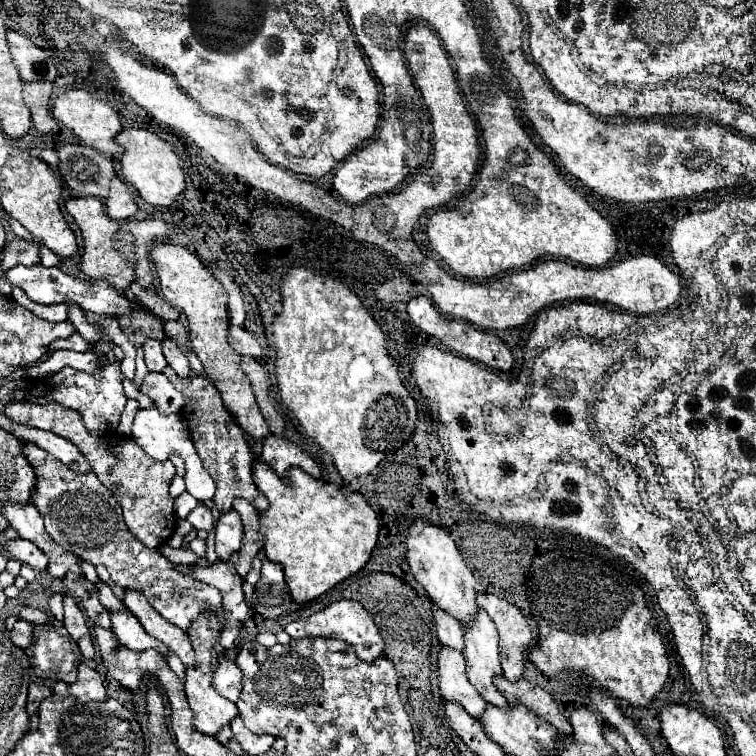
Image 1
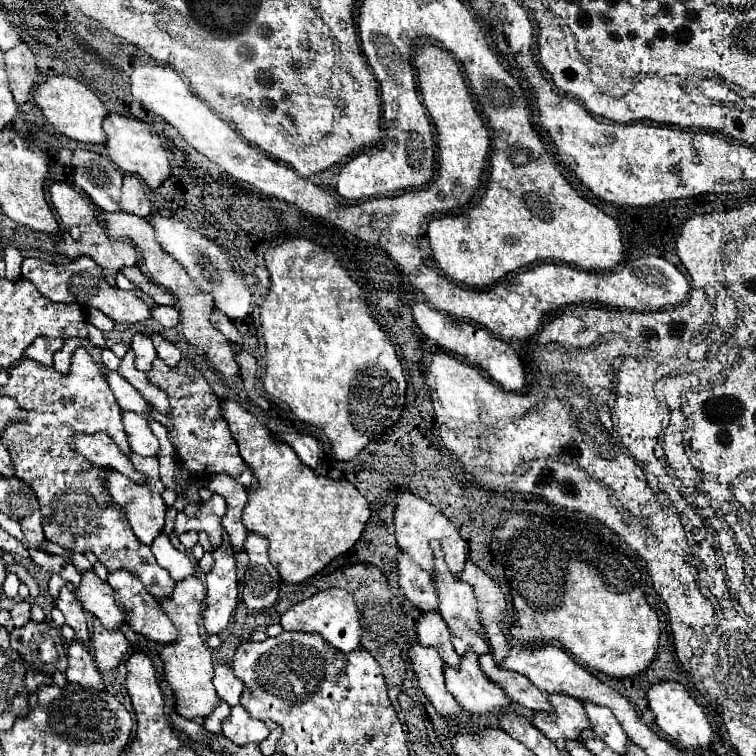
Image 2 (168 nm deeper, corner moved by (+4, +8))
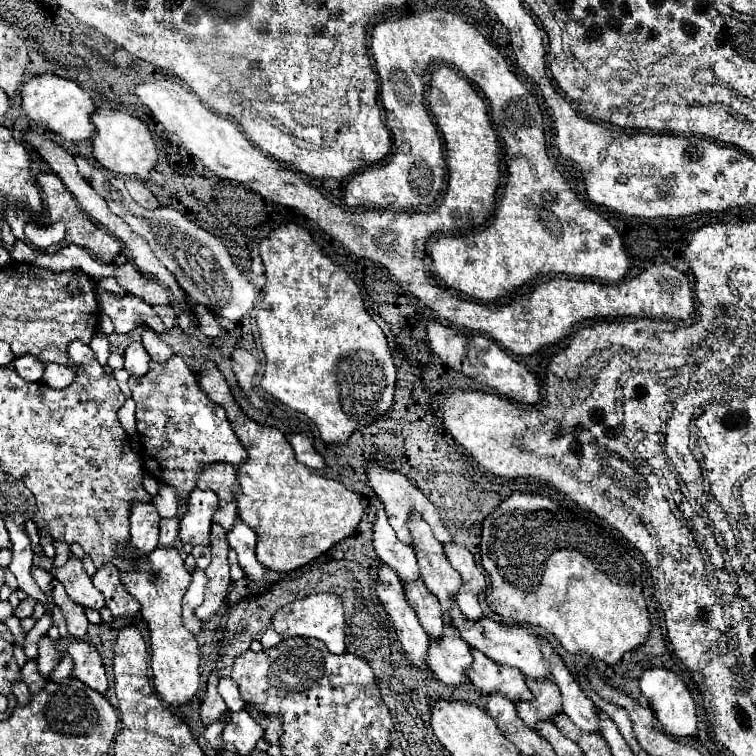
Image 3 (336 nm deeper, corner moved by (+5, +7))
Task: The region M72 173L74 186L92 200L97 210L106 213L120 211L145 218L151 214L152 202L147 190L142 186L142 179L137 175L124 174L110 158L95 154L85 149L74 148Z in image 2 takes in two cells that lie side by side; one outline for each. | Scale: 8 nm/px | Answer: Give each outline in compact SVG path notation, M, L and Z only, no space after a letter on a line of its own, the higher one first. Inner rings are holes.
M74 148L72 173L74 186L92 200L97 210L120 212L124 173L110 158Z
M125 174L122 181L120 211L145 218L151 214L152 202L137 175Z

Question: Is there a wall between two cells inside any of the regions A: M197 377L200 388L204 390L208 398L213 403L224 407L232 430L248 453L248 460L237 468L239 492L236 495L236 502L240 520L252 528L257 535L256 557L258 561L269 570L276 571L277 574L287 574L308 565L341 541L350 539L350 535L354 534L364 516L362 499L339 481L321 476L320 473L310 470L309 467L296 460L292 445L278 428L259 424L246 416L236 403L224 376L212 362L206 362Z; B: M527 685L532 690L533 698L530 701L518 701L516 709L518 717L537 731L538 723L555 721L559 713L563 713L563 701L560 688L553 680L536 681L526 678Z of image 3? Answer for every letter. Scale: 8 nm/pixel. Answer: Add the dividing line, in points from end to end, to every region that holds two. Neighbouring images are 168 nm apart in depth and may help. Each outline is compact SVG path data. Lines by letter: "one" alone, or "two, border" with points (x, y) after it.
A: one
B: one

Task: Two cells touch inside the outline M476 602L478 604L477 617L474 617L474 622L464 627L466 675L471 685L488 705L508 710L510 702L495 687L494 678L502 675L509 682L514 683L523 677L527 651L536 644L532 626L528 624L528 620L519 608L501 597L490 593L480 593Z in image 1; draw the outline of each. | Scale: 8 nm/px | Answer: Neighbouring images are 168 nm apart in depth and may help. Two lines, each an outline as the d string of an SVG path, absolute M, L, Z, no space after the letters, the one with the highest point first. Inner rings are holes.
M480 593L476 602L478 609L487 612L499 633L502 676L512 683L519 681L526 669L527 651L536 644L532 626L519 608L501 597Z
M478 609L477 617L474 622L464 627L464 657L466 660L466 675L469 682L474 686L481 698L496 708L508 710L510 702L508 702L499 689L495 687L494 678L503 675L499 651L499 633L495 624L489 619L489 615L483 609Z

